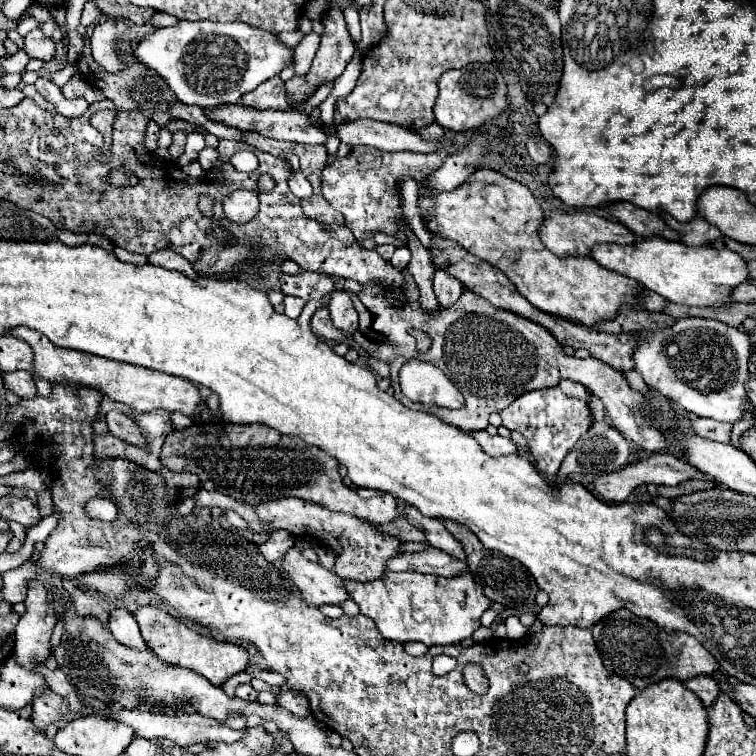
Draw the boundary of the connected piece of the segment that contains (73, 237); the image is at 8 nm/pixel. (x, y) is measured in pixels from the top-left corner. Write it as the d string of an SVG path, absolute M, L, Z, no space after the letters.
M57 230L57 238L67 246L79 246L83 242L91 242L91 234L73 234L69 230Z

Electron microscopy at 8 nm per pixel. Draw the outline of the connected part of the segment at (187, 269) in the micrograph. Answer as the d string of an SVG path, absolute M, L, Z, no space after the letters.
M171 250L153 252L153 254L147 256L147 260L149 260L149 264L153 264L153 266L163 266L163 268L167 268L167 270L179 270L179 272L185 272L187 276L191 276L191 278L197 278L197 276L199 276L199 274L189 266L189 262L187 262L183 256L179 256L177 252L171 252Z

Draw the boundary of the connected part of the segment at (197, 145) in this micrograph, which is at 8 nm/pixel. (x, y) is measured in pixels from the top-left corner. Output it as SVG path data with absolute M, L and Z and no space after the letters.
M189 132L187 134L187 146L185 146L185 152L177 158L175 161L179 167L184 167L191 162L195 162L197 160L197 156L199 156L199 152L205 148L205 138L201 136L201 134L197 134L197 132Z

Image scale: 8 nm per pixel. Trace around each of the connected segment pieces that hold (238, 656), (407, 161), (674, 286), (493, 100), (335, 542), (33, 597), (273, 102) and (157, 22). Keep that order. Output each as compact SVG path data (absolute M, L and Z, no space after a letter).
M143 606L135 612L135 620L141 628L143 640L147 642L147 646L161 658L167 660L175 666L183 666L189 668L201 676L205 676L211 684L221 686L227 678L243 672L247 668L249 662L249 654L245 648L239 648L237 644L229 644L229 642L217 642L213 638L201 636L197 632L193 632L191 628L187 628L183 622L179 622L177 618L173 618L171 614L167 614L161 608L155 606Z
M351 148L349 156L333 160L321 174L321 194L325 200L341 212L347 228L351 228L357 240L371 238L373 232L385 232L393 236L397 232L397 220L403 214L399 180L415 178L425 180L431 172L435 172L445 158L447 150L437 150L431 154L419 152L379 152L377 148Z
M647 238L639 240L631 246L613 246L613 244L597 244L591 250L591 258L595 258L603 268L619 272L627 278L637 280L647 290L661 294L665 300L685 306L699 306L699 308L719 308L729 306L731 292L739 284L747 282L751 276L747 272L747 262L727 250L727 248L713 248L713 246L685 246L681 242L669 242L661 238Z
M475 62L467 64L461 70L449 70L437 80L437 86L439 86L439 96L435 104L437 124L453 132L477 130L507 108L505 80L495 64Z
M283 498L283 500L271 500L265 504L255 506L259 518L273 526L273 530L287 530L293 536L311 536L317 538L325 546L329 546L335 554L335 574L343 580L357 580L357 582L369 582L377 580L387 572L387 560L393 556L399 556L401 540L395 536L389 536L381 530L377 530L371 522L361 520L351 514L343 512L331 512L315 502L299 500L299 498Z
M33 580L27 588L27 598L25 598L25 604L27 604L27 612L21 616L17 628L15 628L15 650L13 650L13 656L15 660L27 668L27 670L35 670L37 664L43 664L47 658L49 658L49 638L53 634L53 628L59 620L55 608L51 606L49 598L47 598L47 588Z
M273 76L271 80L259 84L255 92L247 92L247 96L241 98L243 104L253 108L299 108L299 104L287 104L287 94L283 80L279 76Z
M155 12L153 18L149 20L151 26L155 28L161 28L161 26L171 26L171 24L177 24L179 20L175 16L169 16L169 14L163 14L163 12Z

